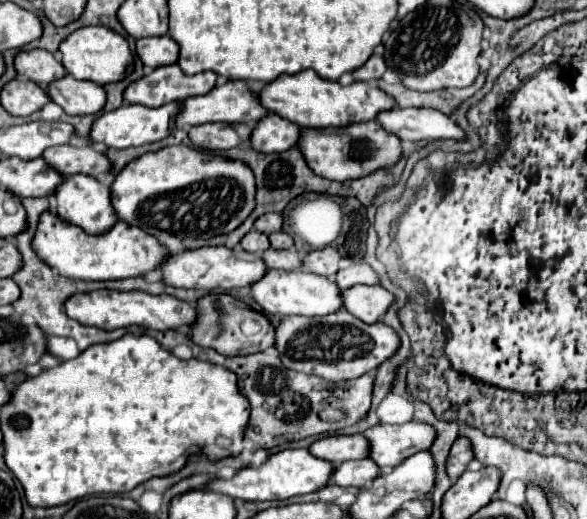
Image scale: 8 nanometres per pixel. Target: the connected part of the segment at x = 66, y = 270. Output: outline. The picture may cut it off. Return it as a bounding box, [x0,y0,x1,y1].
[31,210,169,280]

